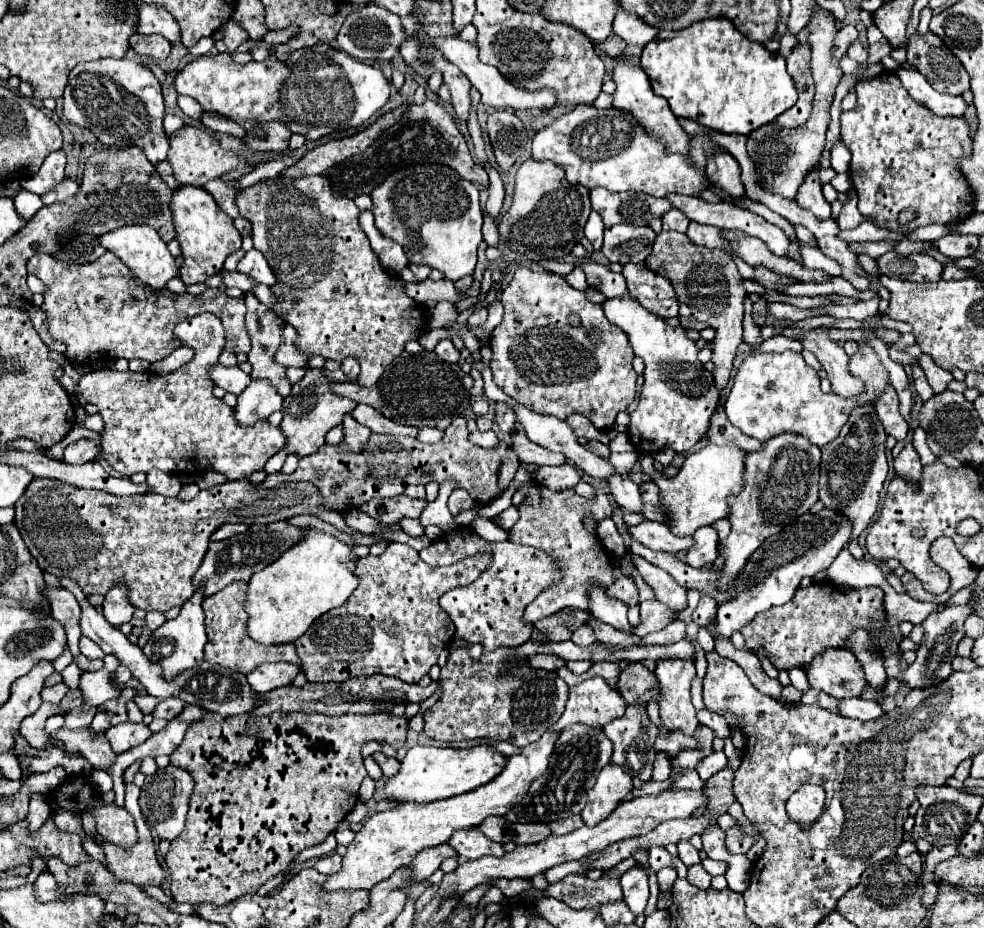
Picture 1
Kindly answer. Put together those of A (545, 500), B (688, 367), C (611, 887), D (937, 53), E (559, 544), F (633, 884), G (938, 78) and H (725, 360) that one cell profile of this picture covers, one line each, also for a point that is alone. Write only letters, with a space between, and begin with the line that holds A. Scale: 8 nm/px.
A E
B
C
D G
F
H

